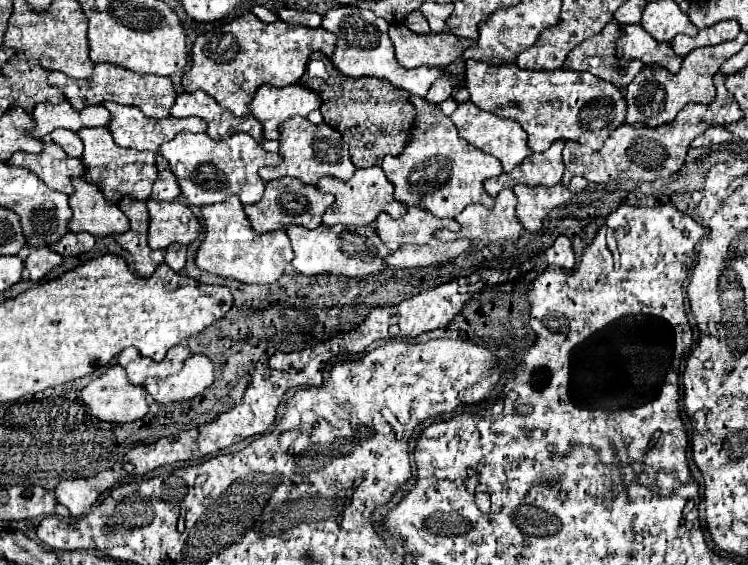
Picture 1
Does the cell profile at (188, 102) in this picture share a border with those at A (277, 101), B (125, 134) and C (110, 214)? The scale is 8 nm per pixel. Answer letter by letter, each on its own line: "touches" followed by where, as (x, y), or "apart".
A: touches (260, 123)
B: touches (190, 116)
C: apart

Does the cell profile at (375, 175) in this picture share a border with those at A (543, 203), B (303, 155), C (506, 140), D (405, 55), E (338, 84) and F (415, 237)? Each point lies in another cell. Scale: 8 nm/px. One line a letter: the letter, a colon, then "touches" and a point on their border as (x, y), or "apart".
A: apart
B: touches (337, 178)
C: apart
D: apart
E: touches (369, 167)
F: touches (390, 215)

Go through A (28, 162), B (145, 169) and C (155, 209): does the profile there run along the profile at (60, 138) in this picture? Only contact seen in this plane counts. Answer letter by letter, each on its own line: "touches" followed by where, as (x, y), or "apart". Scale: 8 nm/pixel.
A: touches (63, 149)
B: touches (82, 143)
C: apart

